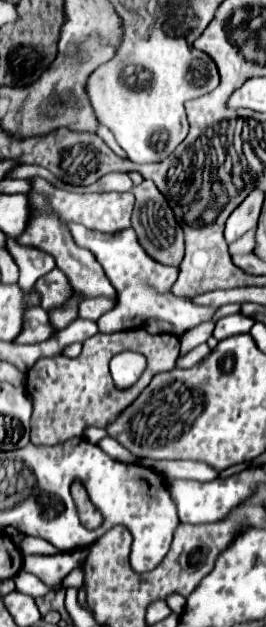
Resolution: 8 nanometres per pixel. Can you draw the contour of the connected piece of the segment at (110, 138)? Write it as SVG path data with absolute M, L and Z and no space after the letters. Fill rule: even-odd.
M98 125L98 131L96 131L96 133L98 133L98 135L104 139L106 145L108 145L108 147L110 147L114 153L121 157L127 158L125 151L117 144L114 135L112 135L112 133L110 133L110 131L108 131L104 125Z

